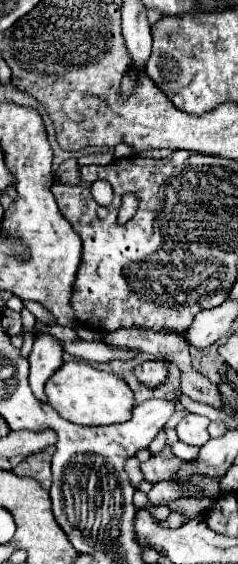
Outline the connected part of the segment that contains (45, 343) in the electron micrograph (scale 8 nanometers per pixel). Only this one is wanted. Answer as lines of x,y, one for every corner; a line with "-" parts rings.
36,331
34,349
32,349
28,361
30,361
30,387
40,401
46,401
44,383
64,363
62,361
62,343
50,333

